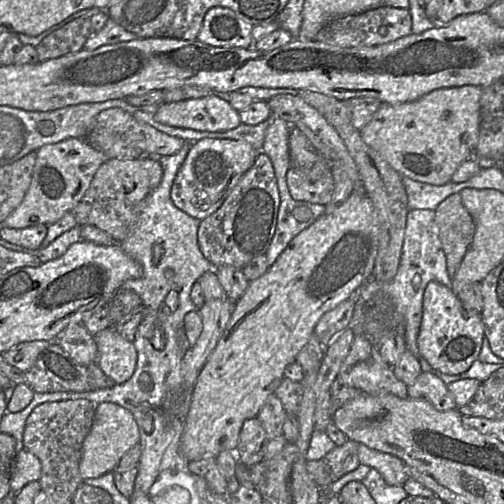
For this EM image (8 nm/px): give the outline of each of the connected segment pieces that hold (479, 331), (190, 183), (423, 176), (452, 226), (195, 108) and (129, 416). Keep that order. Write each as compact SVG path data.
M430 282L423 295L423 313L417 337L417 356L427 363L429 370L443 375L466 372L478 360L485 339L481 314L470 313L453 290Z
M206 138L192 143L172 184L172 202L191 217L202 221L222 205L244 173L253 166L259 152L243 140Z
M465 85L460 87L440 88L433 90L419 99L401 104L381 104L381 107L374 114L371 121L366 124L359 132L363 141L373 150L378 152L388 164L396 170L401 176L406 176L412 180L423 182L431 185L444 185L448 183L458 166L468 158L474 158L475 148L479 137L479 113L480 113L480 98L482 88L475 85Z
M459 193L445 198L434 212L434 226L445 253L447 272L453 278L473 241L475 222Z
M214 95L164 102L159 105L155 120L173 127L209 132L228 131L241 124L240 112L229 101Z
M110 402L97 405L92 427L82 445L82 456L79 464L83 480L97 478L115 470L124 454L139 443L140 431L133 414L126 408Z

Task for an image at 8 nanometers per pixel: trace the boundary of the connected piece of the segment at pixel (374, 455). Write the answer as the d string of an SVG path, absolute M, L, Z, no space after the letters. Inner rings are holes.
M358 444L358 458L362 465L379 471L389 485L403 486L410 479L409 466L400 458Z

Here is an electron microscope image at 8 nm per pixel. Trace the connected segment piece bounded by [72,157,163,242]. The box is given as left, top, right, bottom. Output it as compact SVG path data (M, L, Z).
M156 157L107 160L99 167L87 192L72 211L77 226L93 225L122 242L133 230L138 205L159 186L162 177L163 168Z

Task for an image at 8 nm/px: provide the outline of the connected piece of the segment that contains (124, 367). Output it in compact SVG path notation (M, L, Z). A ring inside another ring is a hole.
M110 326L96 336L97 364L116 385L128 381L135 372L137 350L133 342Z

